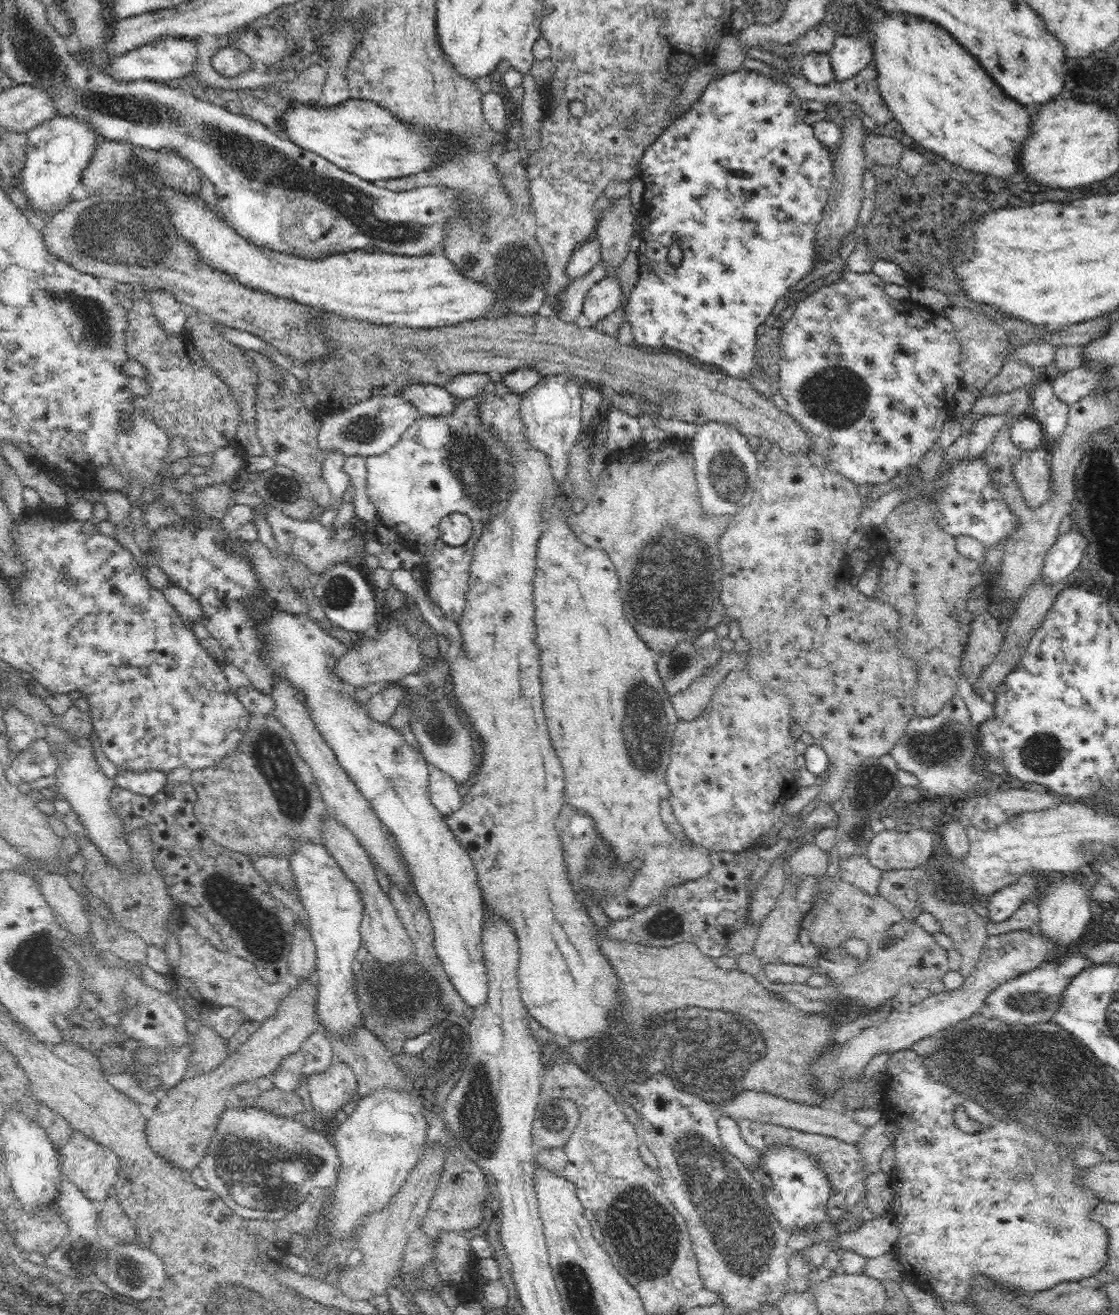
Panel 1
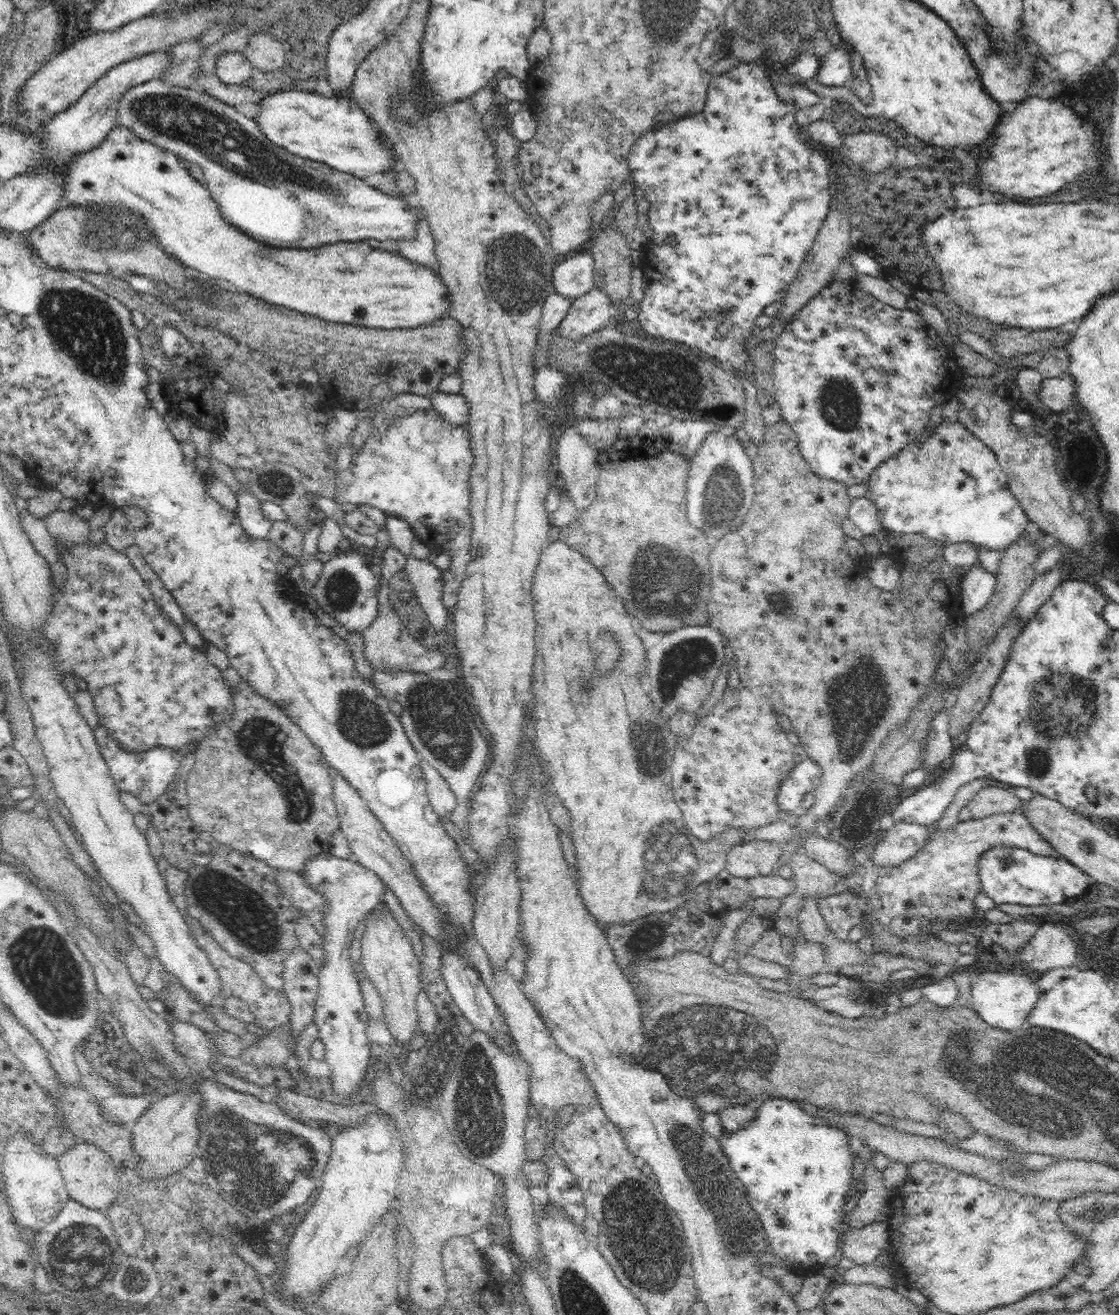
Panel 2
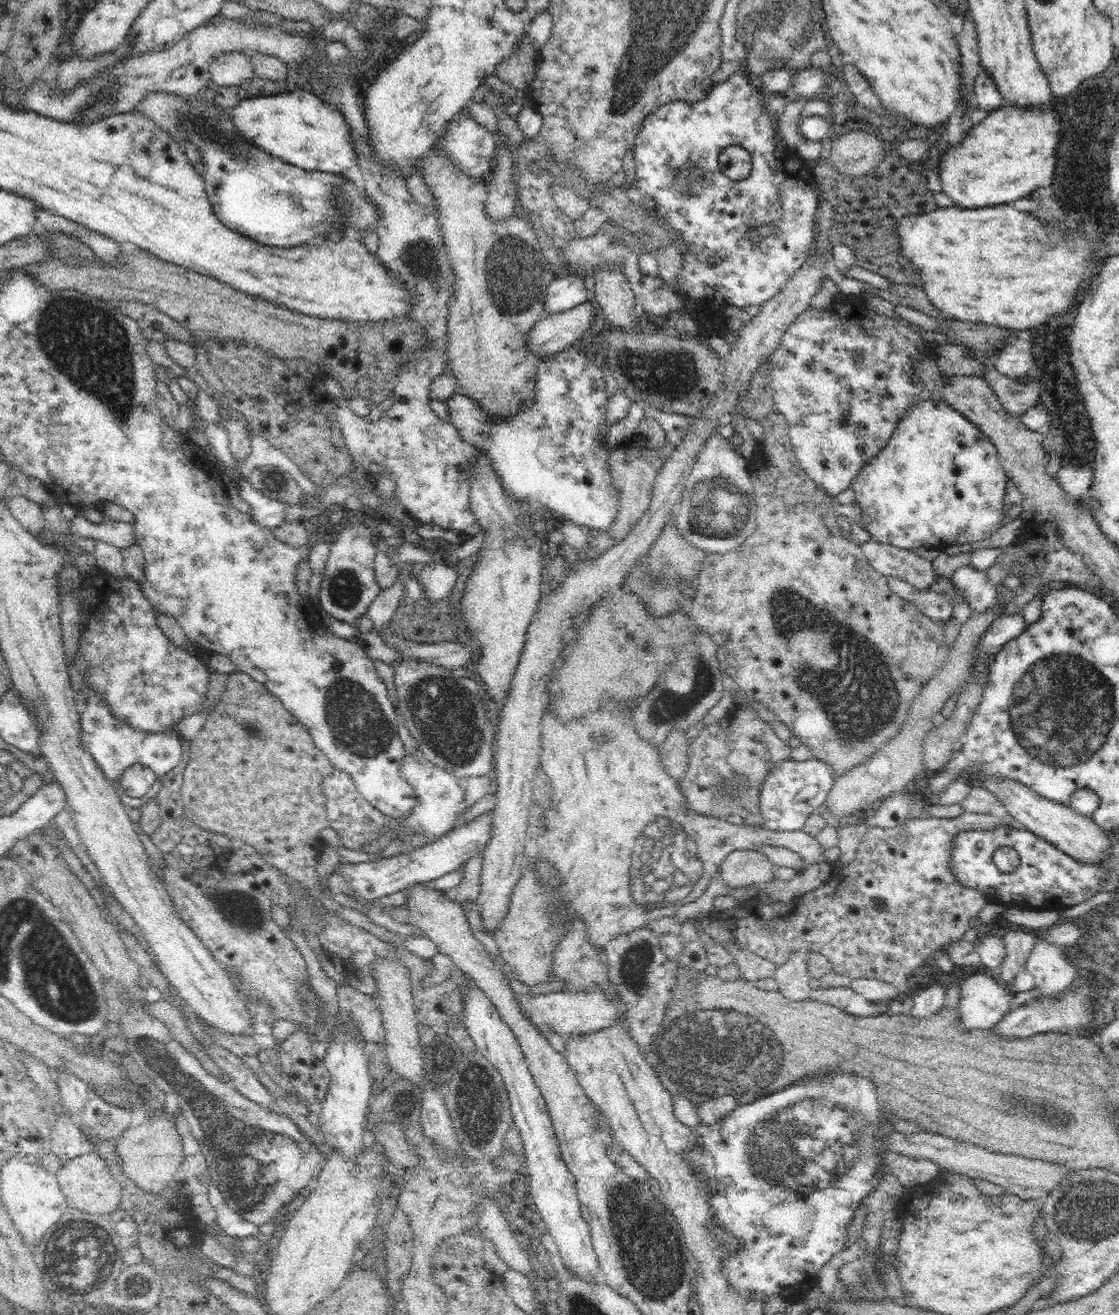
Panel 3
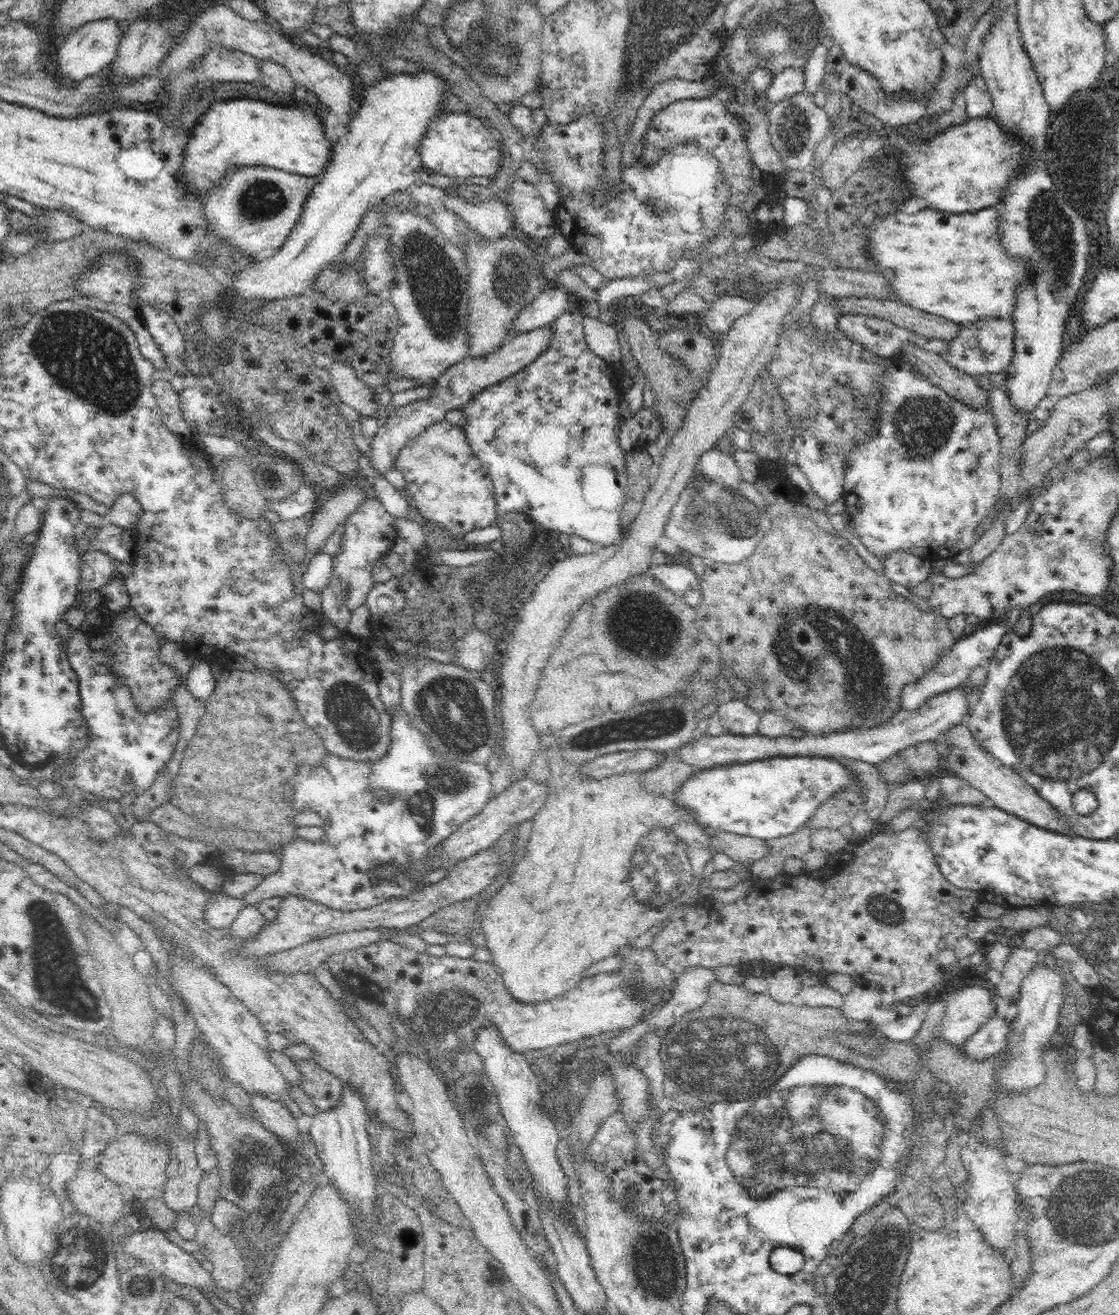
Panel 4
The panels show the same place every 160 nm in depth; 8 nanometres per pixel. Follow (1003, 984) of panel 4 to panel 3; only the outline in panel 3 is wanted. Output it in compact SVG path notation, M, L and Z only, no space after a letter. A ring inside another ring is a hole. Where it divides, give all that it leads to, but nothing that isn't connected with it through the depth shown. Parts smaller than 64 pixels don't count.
M1031 930L1009 931L1002 937L1006 945L1006 956L1001 964L1001 981L1008 985L1013 984L1016 974L1025 968L1037 938L1038 933Z

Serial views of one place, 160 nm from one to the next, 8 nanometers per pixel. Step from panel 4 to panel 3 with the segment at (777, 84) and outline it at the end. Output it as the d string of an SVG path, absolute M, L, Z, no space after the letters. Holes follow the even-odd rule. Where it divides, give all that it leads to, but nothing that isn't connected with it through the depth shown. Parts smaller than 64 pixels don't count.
M808 66L794 74L792 86L784 93L788 99L800 99L800 96L814 97L821 94L828 79L833 80L834 70L824 72L822 68Z

